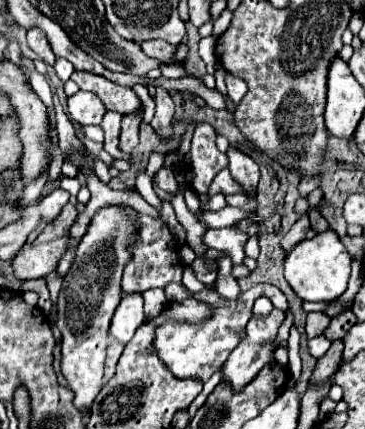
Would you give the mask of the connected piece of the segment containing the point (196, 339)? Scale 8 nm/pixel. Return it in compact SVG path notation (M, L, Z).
M268 283L258 284L251 289L242 292L237 301L227 301L219 297L211 287L201 289L193 297L197 301L205 301L213 307L213 317L199 325L189 323L177 323L177 321L165 321L157 333L155 333L155 347L159 357L167 363L167 367L177 377L197 377L201 381L207 381L229 357L229 353L239 345L239 341L245 337L245 323L252 317L253 301L261 296L271 299L275 308L284 313L289 310L289 303L285 295L274 285Z

